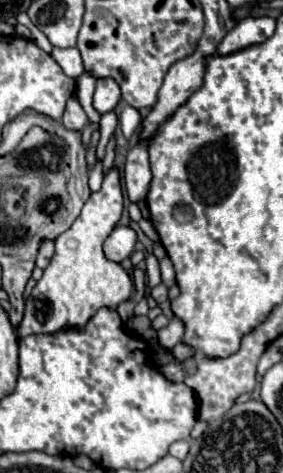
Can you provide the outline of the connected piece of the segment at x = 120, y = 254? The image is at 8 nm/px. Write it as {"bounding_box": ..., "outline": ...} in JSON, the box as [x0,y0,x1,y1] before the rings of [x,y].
{"bounding_box":[104,227,136,263],"outline":[[[116,227],[104,241],[104,255],[110,261],[120,263],[132,255],[134,245],[136,245],[136,233],[130,227]]]}

